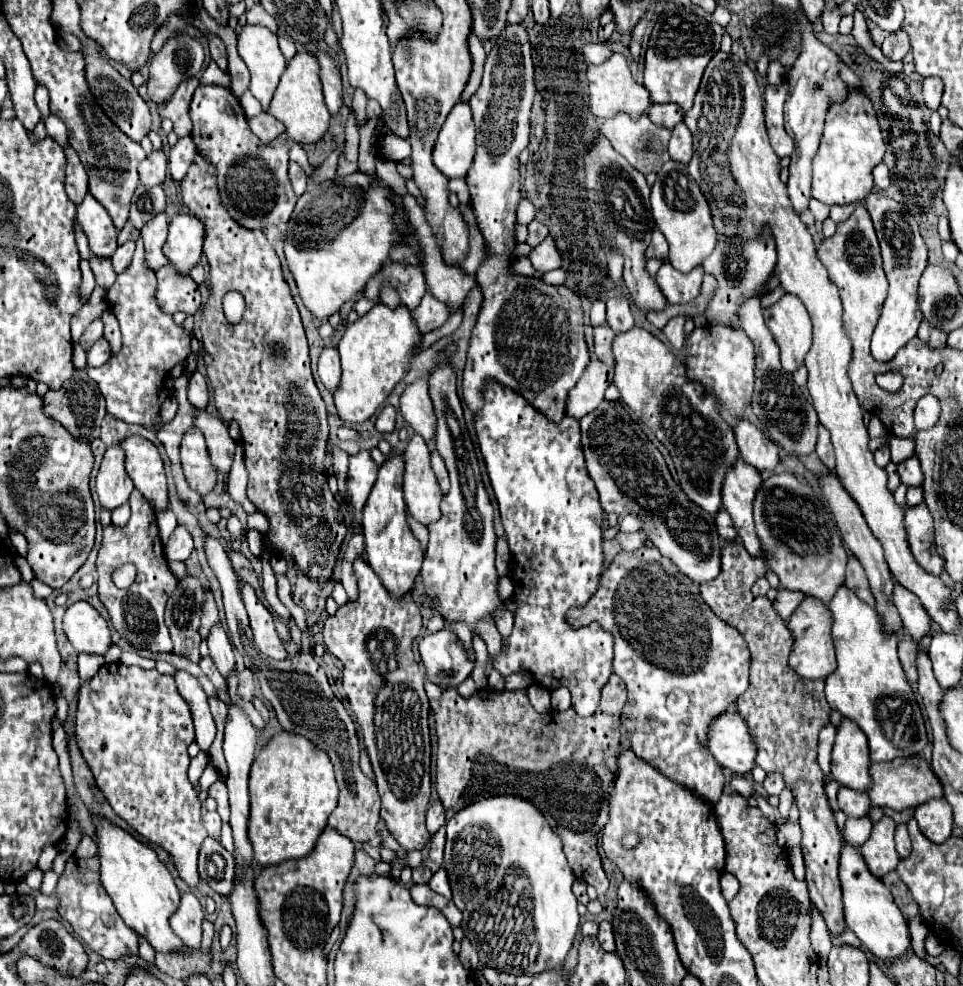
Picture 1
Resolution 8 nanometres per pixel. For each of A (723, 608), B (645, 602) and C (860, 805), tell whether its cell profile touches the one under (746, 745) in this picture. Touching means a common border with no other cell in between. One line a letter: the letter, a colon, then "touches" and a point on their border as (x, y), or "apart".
A: touches (749, 732)
B: touches (706, 737)
C: apart

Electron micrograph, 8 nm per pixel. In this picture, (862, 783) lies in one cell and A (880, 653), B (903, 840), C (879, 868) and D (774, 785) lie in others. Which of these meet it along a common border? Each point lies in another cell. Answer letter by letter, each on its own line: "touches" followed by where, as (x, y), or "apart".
A: touches (863, 733)
B: apart
C: apart
D: apart

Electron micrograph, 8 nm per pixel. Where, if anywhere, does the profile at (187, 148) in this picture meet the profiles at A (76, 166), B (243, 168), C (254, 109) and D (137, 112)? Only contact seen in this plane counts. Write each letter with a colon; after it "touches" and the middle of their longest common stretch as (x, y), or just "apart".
A: apart
B: touches (193, 142)
C: apart
D: apart

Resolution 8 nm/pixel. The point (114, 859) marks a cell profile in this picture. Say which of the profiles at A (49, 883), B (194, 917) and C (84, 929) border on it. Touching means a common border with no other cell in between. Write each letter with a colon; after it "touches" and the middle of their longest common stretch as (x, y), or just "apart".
A: apart
B: touches (170, 925)
C: touches (112, 901)

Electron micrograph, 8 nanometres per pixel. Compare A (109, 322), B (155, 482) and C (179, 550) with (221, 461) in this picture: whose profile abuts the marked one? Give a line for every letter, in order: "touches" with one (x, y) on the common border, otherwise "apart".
A: apart
B: apart
C: apart

